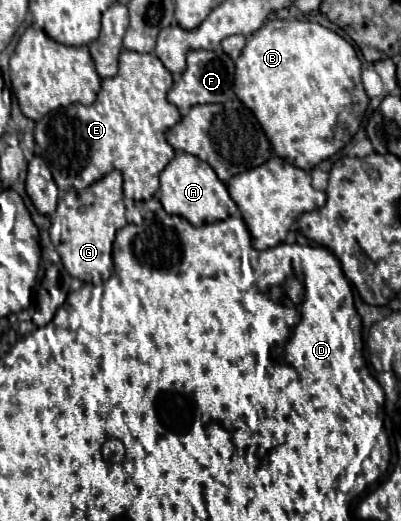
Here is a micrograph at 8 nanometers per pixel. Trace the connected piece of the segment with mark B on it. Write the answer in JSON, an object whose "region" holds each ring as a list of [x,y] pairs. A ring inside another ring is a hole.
{"region":[[[268,20],[250,36],[236,60],[234,92],[256,114],[274,152],[288,164],[310,172],[322,160],[336,154],[352,140],[368,108],[368,96],[360,82],[360,60],[350,42],[316,22]]]}

